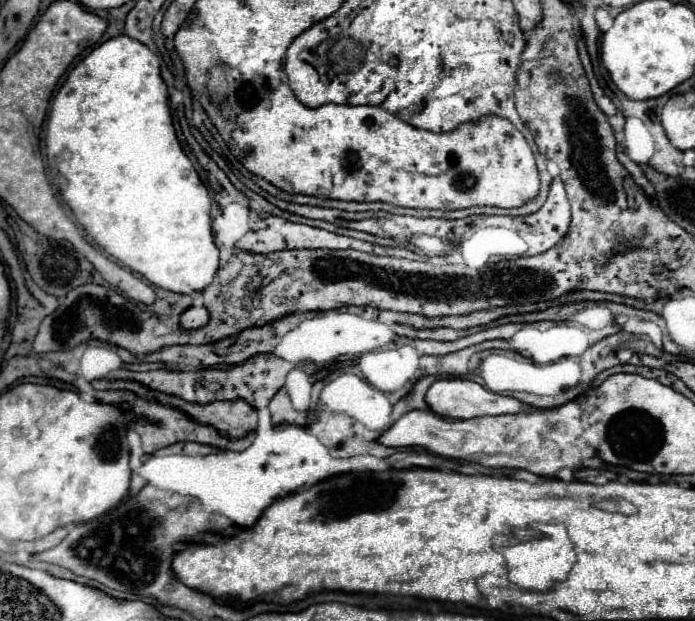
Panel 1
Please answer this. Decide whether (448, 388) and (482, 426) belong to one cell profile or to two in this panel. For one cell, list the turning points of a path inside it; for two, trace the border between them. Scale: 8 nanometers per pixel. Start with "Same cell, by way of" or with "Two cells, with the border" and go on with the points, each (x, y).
Two cells, with the border (430, 409), (433, 413), (436, 413), (438, 416), (442, 416), (450, 420), (467, 420), (474, 419), (477, 417), (523, 413)

